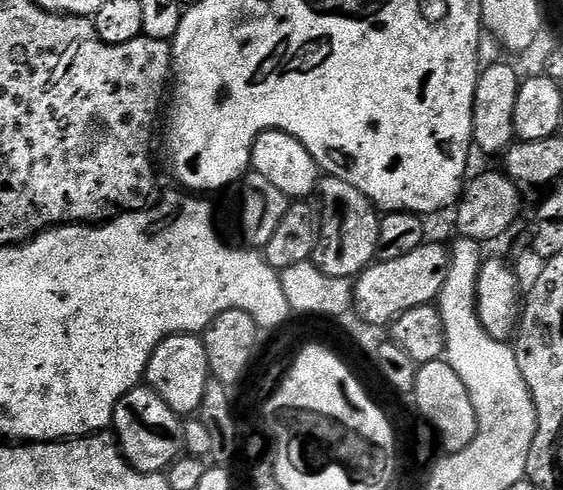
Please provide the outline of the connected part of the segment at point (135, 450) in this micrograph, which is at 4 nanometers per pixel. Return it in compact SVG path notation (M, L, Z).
M151 387L134 388L123 397L111 428L124 458L139 473L164 473L182 455L184 426L181 418Z

